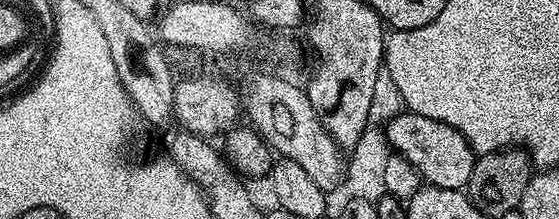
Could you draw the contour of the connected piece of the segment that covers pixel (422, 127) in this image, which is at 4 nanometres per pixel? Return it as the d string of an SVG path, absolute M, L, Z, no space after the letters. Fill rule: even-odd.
M404 109L386 123L386 134L391 150L399 153L406 161L410 161L410 165L414 165L414 169L427 186L454 189L455 191L464 191L467 188L470 173L474 173L474 165L478 156L466 141L466 137L462 133L458 133L458 129L454 129L442 121L434 121L430 117L422 117L418 113Z

